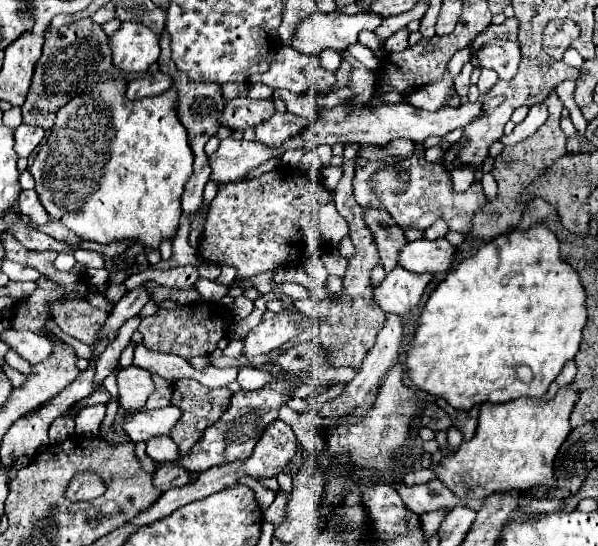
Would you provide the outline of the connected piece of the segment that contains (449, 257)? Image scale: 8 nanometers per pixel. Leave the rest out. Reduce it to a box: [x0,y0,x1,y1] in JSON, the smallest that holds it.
[399,238,457,274]

